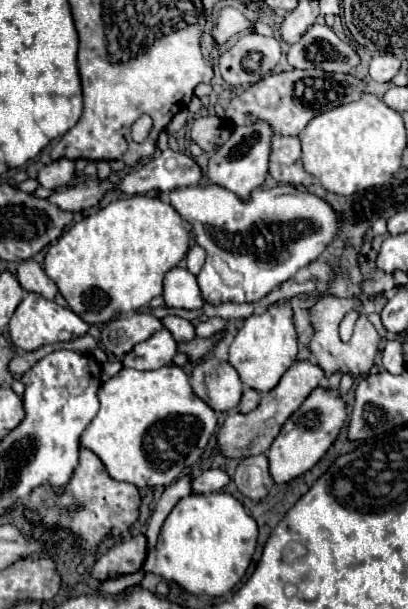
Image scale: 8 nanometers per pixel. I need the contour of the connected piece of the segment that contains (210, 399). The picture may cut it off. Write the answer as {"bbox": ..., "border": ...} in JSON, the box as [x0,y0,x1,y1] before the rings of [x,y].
{"bbox":[191,356,243,412],"border":[[[215,356],[205,358],[193,368],[191,388],[215,412],[235,410],[243,396],[241,380],[237,388],[237,370],[229,362],[217,360]]]}

